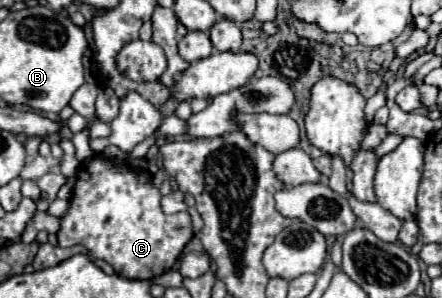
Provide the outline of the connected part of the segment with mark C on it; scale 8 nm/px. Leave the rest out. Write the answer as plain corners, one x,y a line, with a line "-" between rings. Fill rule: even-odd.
95,156
79,166
69,212
61,218
57,232
59,246
81,244
95,258
109,262
117,274
151,280
171,270
185,244
193,238
191,216
187,212
165,216
159,200
161,194
151,186
149,174
139,174
127,164

